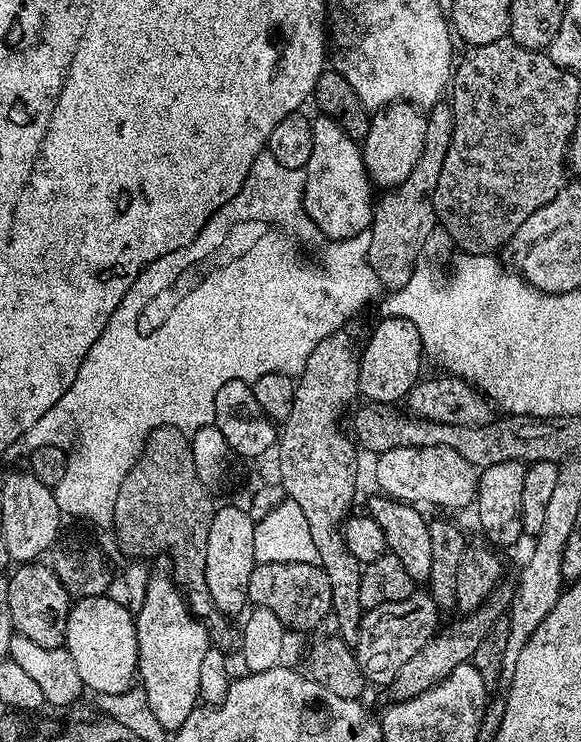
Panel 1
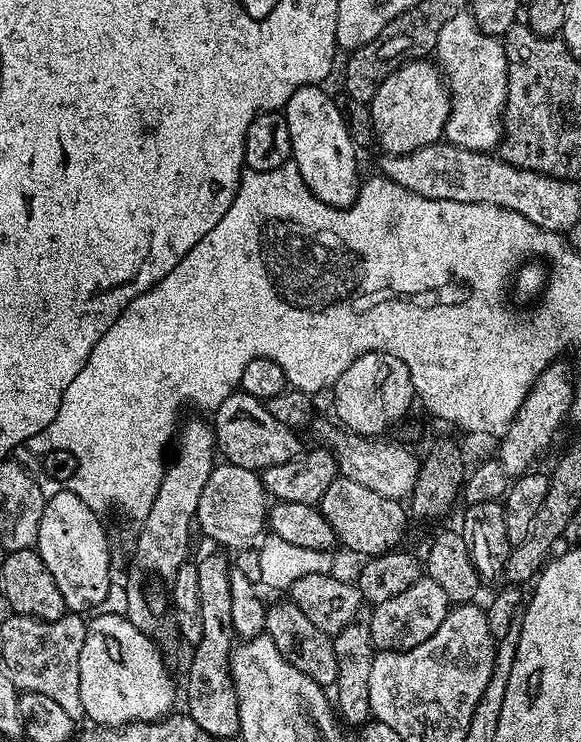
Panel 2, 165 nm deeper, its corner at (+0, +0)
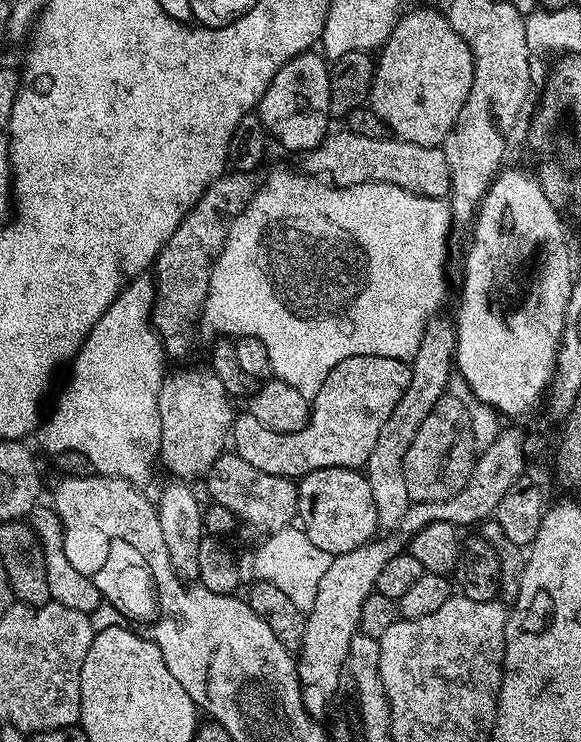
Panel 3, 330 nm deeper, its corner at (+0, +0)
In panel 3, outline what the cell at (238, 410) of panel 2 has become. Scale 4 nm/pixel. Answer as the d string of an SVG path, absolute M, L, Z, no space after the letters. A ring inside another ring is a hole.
M351 356L346 362L338 362L322 382L316 396L311 397L308 424L300 432L275 432L262 426L251 414L237 415L232 423L230 444L234 452L250 462L251 466L266 474L299 478L308 472L323 468L363 469L370 454L374 454L374 442L378 442L378 430L386 426L386 418L394 414L394 406L406 394L410 382L411 367L403 360L381 356Z

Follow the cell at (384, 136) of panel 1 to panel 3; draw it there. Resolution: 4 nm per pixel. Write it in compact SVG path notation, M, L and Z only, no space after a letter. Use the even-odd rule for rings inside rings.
M414 8L405 11L384 47L379 49L378 59L374 64L370 107L376 111L378 118L382 118L382 122L386 122L393 137L406 142L418 142L418 146L430 148L443 145L454 122L458 122L458 114L462 114L462 106L474 82L474 58L470 46L466 46L462 34L454 30L443 11Z

